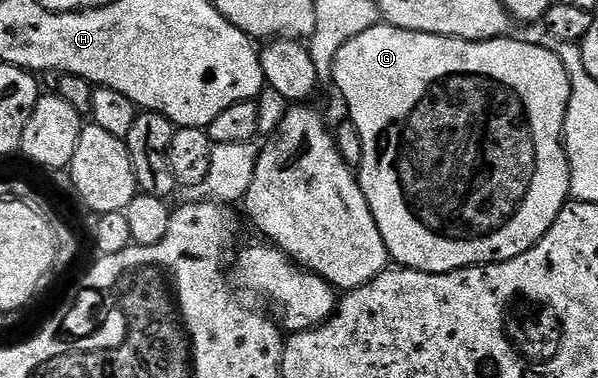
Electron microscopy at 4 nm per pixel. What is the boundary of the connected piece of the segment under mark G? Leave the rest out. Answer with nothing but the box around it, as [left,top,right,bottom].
[332,22,572,272]

